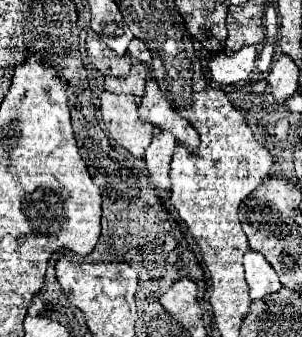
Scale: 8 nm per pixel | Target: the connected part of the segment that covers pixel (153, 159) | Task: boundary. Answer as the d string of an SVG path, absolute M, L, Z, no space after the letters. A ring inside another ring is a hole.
M159 129L153 135L151 145L145 149L145 161L149 167L149 179L159 189L169 189L171 181L169 181L169 163L171 163L171 155L175 149L177 141L173 137L173 133Z

